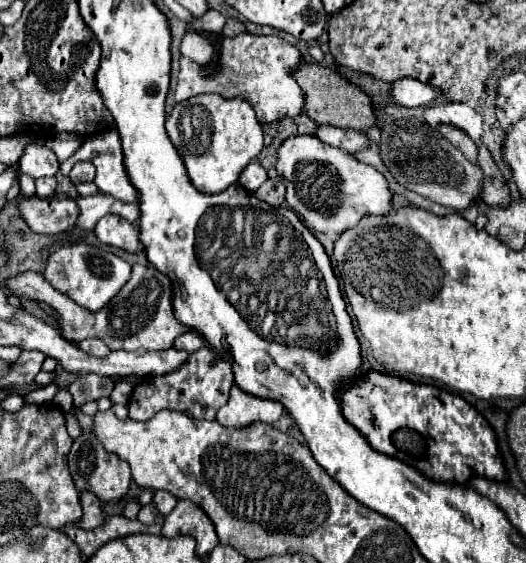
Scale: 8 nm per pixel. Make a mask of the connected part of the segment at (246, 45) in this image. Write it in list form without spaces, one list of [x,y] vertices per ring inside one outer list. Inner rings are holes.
[[[243,33],[233,39],[225,37],[219,57],[209,65],[195,65],[187,57],[179,57],[179,75],[175,87],[175,101],[185,101],[199,93],[219,93],[221,97],[241,97],[251,103],[261,123],[281,121],[283,117],[297,117],[303,113],[303,91],[293,77],[295,67],[303,63],[301,51],[277,35]]]

